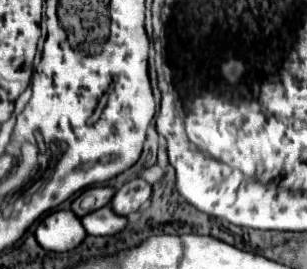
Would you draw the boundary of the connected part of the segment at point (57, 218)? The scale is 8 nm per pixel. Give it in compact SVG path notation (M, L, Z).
M71 210L51 212L35 230L37 242L49 252L69 252L85 240L85 228Z

